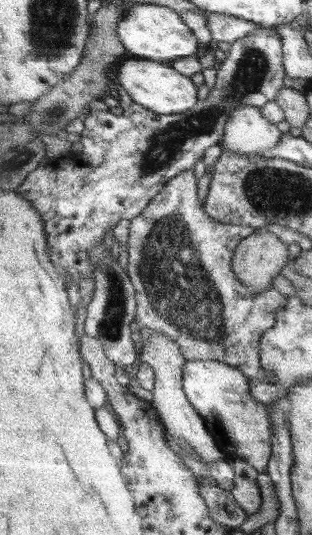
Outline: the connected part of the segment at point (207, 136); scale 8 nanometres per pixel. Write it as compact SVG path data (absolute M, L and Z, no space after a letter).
M261 27L251 32L249 36L237 40L232 44L228 57L222 61L217 72L215 87L209 92L209 96L205 100L200 100L190 111L177 115L159 114L135 102L117 80L116 68L113 65L107 68L111 86L117 90L122 115L116 116L108 110L91 111L83 118L85 129L81 133L80 140L83 150L79 153L79 159L73 160L69 155L65 155L41 164L16 189L25 200L31 202L39 214L42 214L51 263L66 278L67 283L69 281L79 283L79 275L93 280L93 266L87 254L89 250L97 243L103 243L107 232L122 220L132 221L141 216L171 179L180 172L193 168L207 154L211 146L220 145L231 112L241 105L255 105L261 109L268 102L276 100L287 78L283 48L282 37L275 31Z

